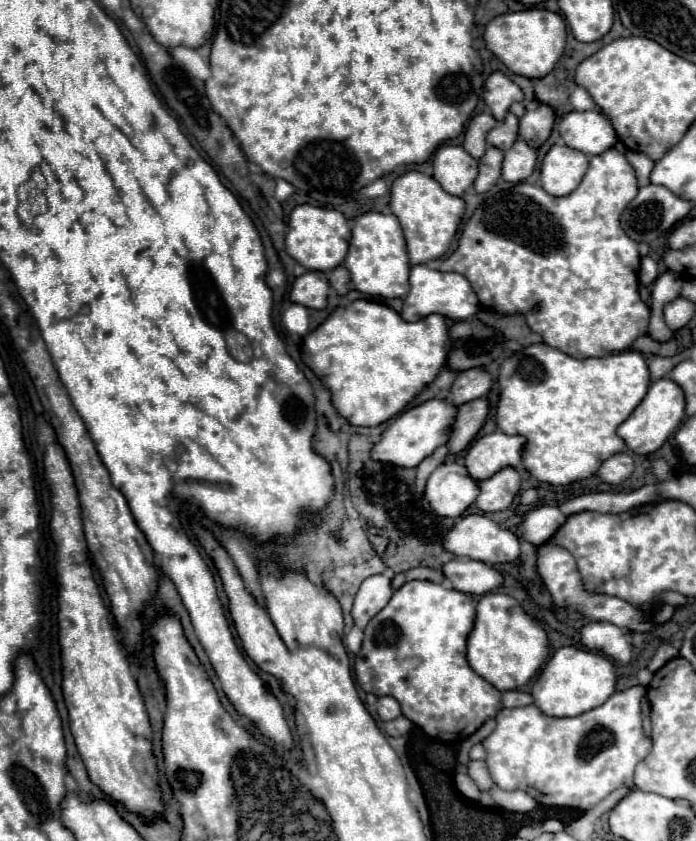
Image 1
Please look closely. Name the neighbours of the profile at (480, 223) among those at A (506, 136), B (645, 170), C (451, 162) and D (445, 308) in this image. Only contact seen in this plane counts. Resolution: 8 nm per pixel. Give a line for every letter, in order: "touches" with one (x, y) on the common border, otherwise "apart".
A: apart
B: touches (633, 169)
C: apart
D: touches (467, 281)

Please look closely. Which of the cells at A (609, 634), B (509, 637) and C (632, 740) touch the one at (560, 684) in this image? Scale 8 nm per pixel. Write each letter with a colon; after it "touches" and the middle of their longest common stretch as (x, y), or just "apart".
A: touches (599, 652)
B: touches (539, 670)
C: touches (574, 715)

